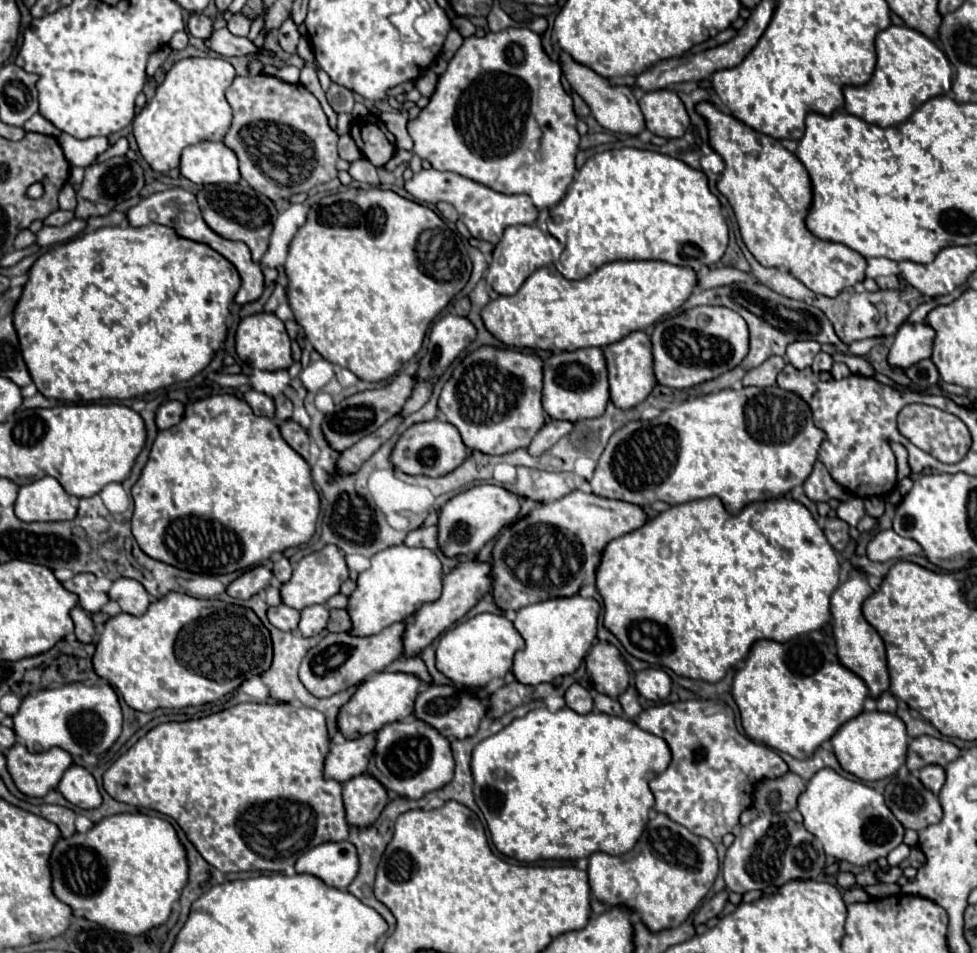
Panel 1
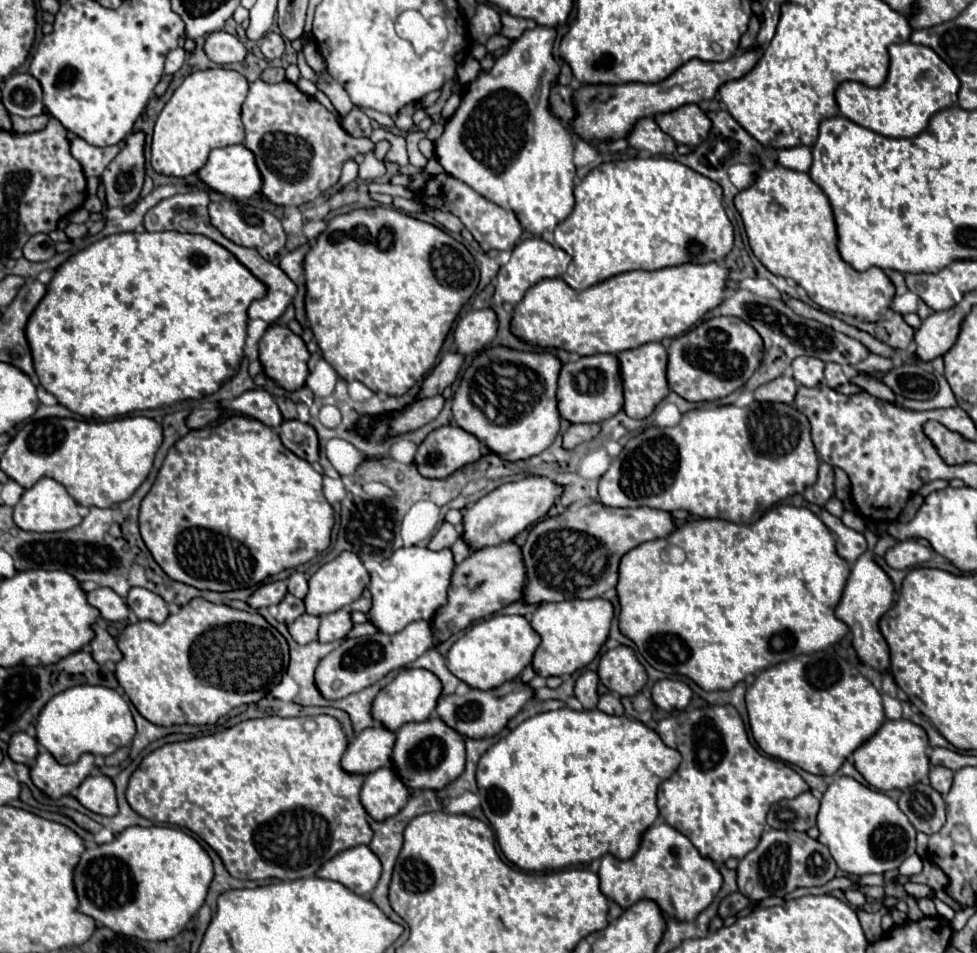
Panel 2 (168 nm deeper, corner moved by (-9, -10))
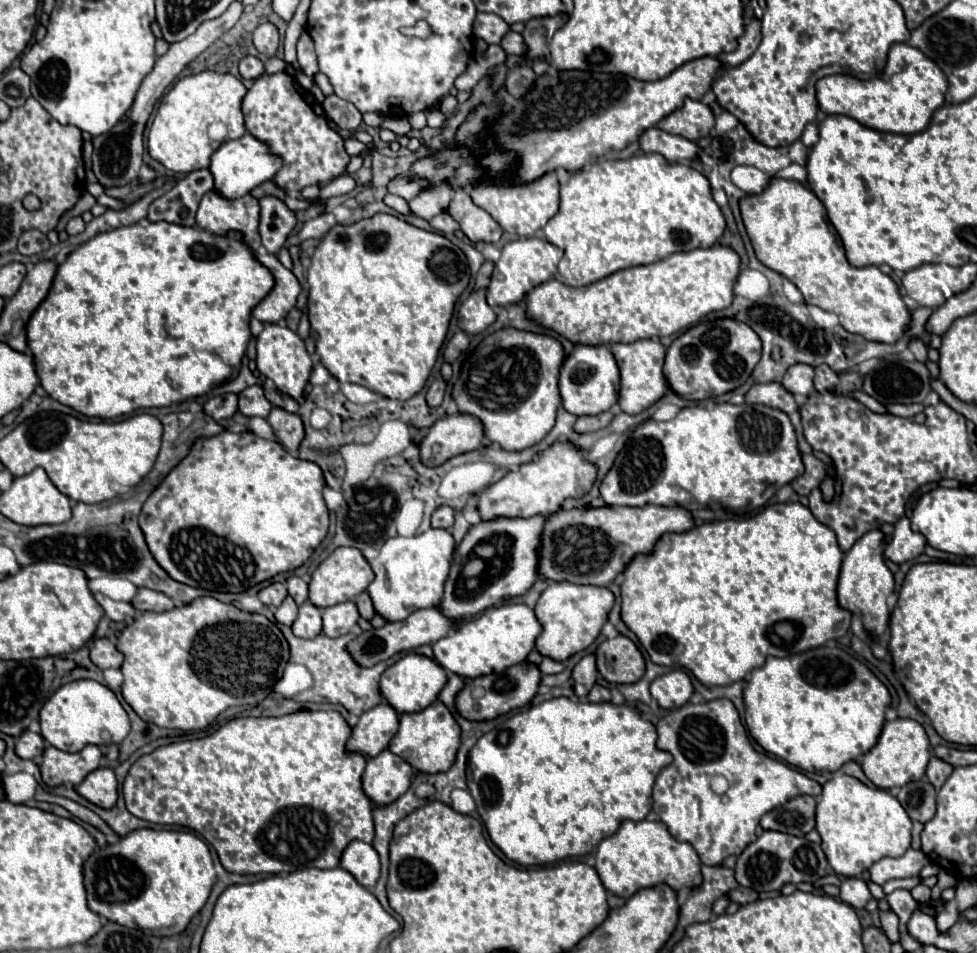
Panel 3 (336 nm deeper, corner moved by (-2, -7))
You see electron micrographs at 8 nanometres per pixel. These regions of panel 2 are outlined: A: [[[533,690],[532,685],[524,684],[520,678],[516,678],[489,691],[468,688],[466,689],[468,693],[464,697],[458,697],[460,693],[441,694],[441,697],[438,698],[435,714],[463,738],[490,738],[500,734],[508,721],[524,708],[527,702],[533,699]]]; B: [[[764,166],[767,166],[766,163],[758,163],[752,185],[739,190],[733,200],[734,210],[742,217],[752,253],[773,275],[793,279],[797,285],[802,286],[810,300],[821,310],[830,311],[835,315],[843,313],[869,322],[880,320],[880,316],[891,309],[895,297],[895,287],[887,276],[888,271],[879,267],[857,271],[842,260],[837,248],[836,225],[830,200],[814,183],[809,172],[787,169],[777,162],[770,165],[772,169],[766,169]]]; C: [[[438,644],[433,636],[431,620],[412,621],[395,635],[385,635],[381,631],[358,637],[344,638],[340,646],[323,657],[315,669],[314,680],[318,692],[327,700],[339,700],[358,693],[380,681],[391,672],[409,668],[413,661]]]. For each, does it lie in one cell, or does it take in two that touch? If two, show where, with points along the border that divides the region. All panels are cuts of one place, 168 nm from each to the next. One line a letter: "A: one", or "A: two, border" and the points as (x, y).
A: one
B: one
C: one

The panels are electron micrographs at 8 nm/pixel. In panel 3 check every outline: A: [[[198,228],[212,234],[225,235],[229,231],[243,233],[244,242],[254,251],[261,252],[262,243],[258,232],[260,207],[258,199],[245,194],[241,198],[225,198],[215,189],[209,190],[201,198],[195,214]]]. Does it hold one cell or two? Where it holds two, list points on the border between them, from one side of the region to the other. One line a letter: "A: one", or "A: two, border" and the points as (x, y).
A: one

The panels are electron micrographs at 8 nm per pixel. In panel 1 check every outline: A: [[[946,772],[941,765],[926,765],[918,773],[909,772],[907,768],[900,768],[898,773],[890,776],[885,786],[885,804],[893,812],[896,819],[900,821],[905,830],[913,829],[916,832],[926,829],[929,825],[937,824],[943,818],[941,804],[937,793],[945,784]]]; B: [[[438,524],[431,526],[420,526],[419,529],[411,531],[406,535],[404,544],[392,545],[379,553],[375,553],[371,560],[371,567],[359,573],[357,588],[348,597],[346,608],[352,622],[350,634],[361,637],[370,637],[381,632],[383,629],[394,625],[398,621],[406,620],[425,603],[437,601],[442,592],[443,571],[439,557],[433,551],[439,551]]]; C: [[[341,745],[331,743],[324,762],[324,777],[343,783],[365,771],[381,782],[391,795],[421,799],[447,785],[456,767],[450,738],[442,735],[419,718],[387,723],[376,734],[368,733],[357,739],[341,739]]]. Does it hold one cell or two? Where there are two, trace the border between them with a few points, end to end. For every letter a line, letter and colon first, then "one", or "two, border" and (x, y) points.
A: two, border (917, 773), (917, 777), (936, 794)
B: two, border (403, 544), (422, 546), (433, 550)
C: two, border (376, 734), (373, 754), (367, 764), (367, 770)

